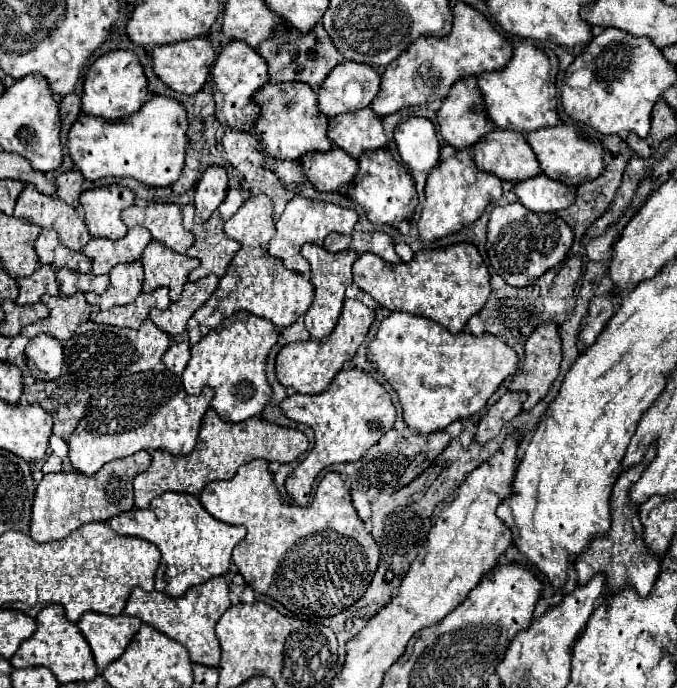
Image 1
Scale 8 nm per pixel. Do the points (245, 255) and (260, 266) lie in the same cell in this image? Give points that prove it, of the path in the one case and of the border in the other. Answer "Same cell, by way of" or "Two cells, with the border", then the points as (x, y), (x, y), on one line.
Same cell, by way of (253, 262)

